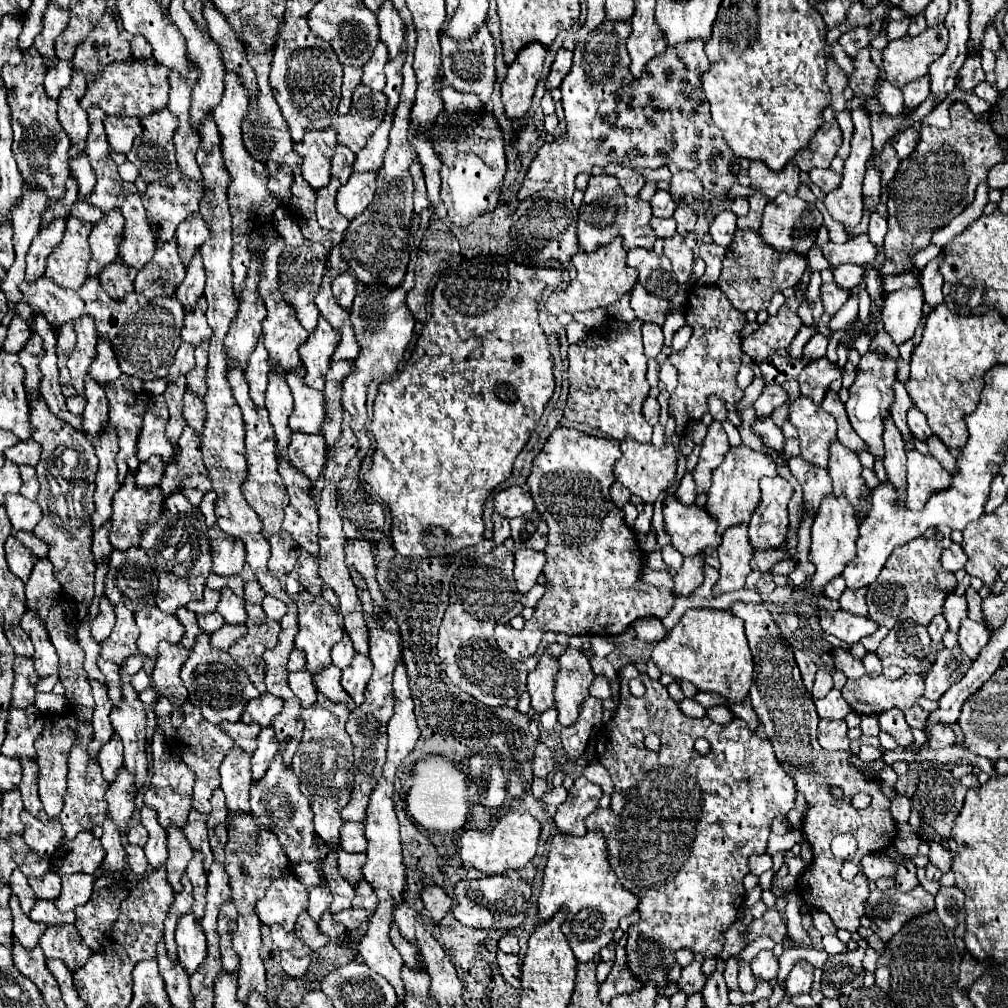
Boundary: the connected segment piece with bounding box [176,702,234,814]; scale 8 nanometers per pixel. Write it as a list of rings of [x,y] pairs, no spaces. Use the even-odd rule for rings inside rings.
[[[186,702],[186,706],[184,706],[184,722],[182,722],[180,728],[176,728],[176,732],[178,732],[176,742],[180,742],[182,762],[196,774],[196,784],[194,784],[194,794],[192,794],[192,810],[208,814],[210,808],[212,808],[210,806],[210,796],[220,786],[218,768],[220,768],[226,752],[234,746],[234,742],[226,734],[222,734],[220,726],[206,722],[202,718],[200,710],[194,708],[190,702]]]

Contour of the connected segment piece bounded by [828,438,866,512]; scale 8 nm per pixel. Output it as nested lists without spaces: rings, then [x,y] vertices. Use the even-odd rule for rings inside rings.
[[[838,438],[830,444],[830,462],[828,462],[828,472],[834,484],[834,494],[844,494],[854,510],[858,512],[858,498],[862,492],[866,492],[866,484],[862,478],[862,464],[856,452],[846,450]]]

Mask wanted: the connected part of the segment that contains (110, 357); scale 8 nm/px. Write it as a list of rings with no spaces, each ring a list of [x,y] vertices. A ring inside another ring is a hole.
[[[108,340],[98,342],[98,354],[96,354],[96,360],[90,366],[90,376],[104,386],[122,376],[122,372],[118,368],[118,360],[116,360]]]

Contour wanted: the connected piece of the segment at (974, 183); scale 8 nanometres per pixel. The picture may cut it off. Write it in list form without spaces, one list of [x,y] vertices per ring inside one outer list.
[[[958,102],[950,106],[950,116],[952,116],[952,126],[948,130],[934,128],[934,126],[922,126],[920,142],[918,142],[914,154],[910,154],[910,158],[900,162],[894,182],[890,182],[890,192],[888,192],[890,194],[890,200],[888,200],[890,218],[888,218],[884,254],[892,262],[884,262],[884,266],[880,268],[880,276],[912,270],[912,264],[908,258],[916,250],[928,246],[932,234],[936,230],[944,228],[954,216],[958,216],[974,200],[976,188],[980,182],[986,180],[988,170],[992,166],[996,166],[998,162],[1002,162],[1002,156],[1006,156],[1006,152],[1002,152],[1002,148],[1000,148],[1000,138],[990,130],[988,124],[964,122],[964,108],[958,108]]]

